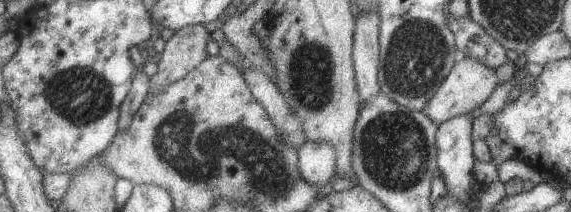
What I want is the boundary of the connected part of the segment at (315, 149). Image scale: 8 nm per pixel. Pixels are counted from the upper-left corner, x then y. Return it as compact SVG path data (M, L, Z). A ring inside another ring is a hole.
M307 142L300 150L301 174L309 184L321 186L331 183L338 174L338 156L335 146L327 142Z

